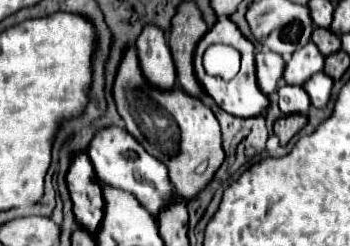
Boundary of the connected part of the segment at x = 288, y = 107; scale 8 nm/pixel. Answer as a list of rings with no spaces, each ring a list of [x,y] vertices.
[[[283,85],[281,89],[277,89],[279,95],[279,109],[285,115],[291,113],[307,113],[309,111],[309,95],[305,93],[303,87],[293,87],[293,85]]]

